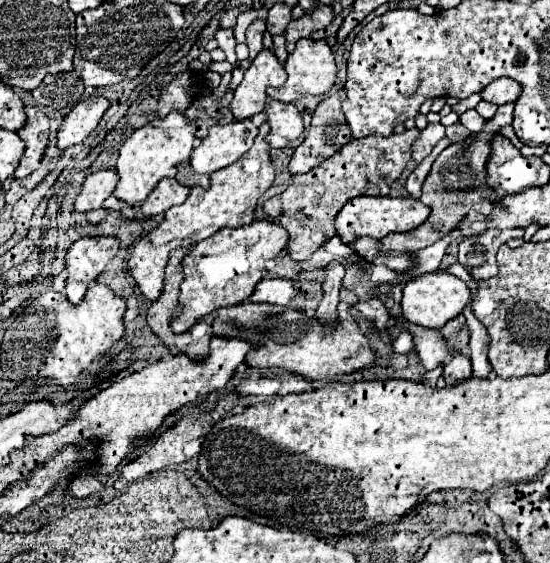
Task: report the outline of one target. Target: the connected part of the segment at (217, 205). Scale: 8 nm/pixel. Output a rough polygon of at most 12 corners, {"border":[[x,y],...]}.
{"border":[[268,123],[244,159],[192,187],[134,245],[128,271],[146,299],[170,251],[254,221],[276,177]]}

